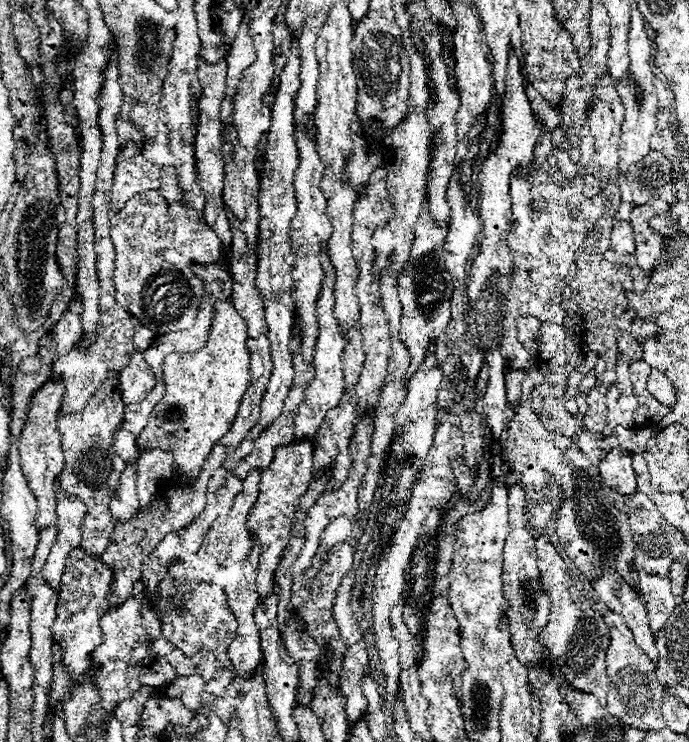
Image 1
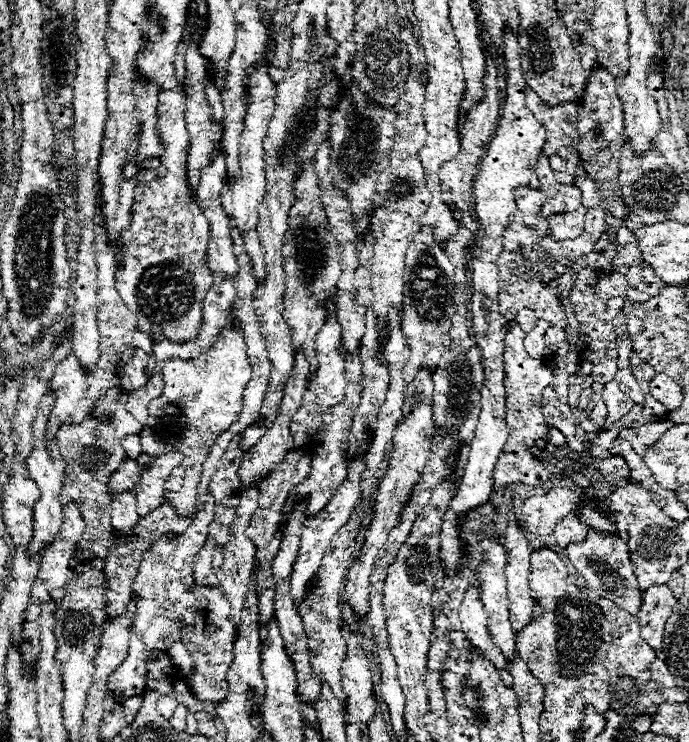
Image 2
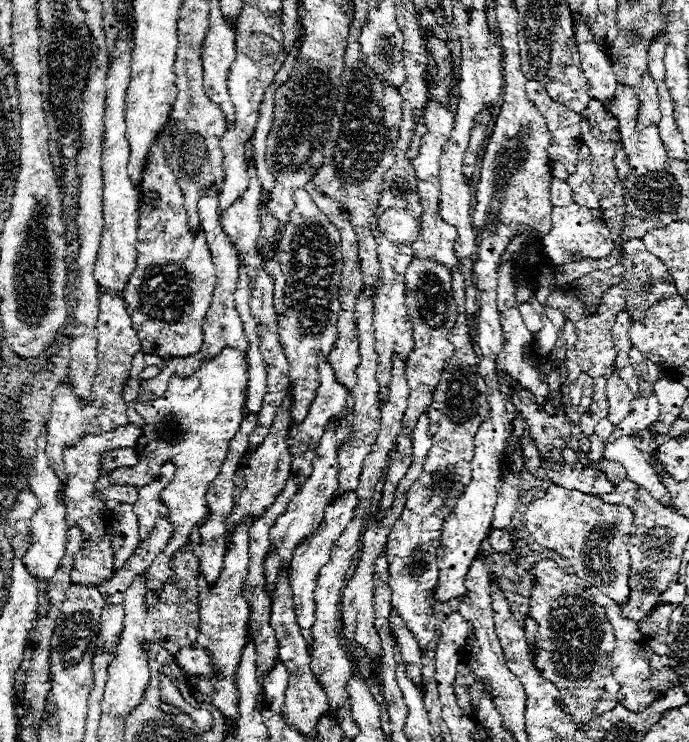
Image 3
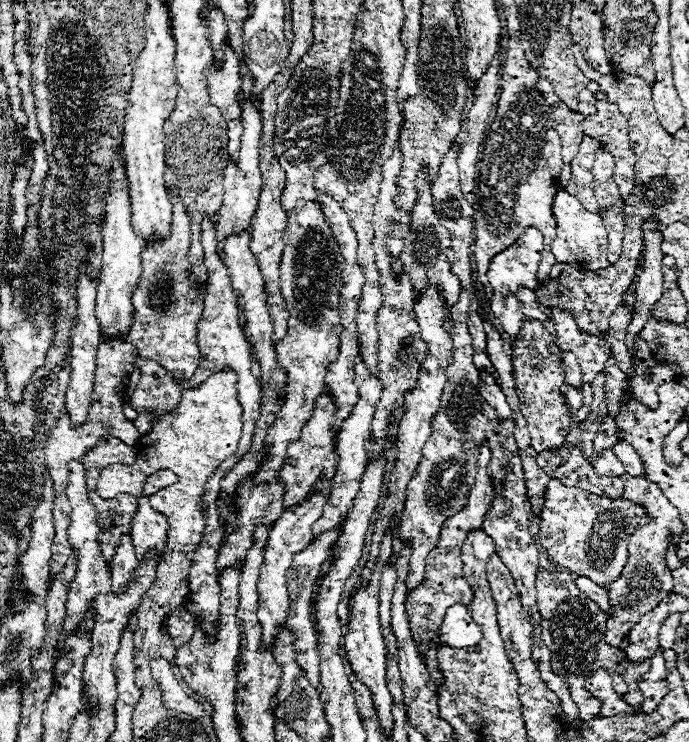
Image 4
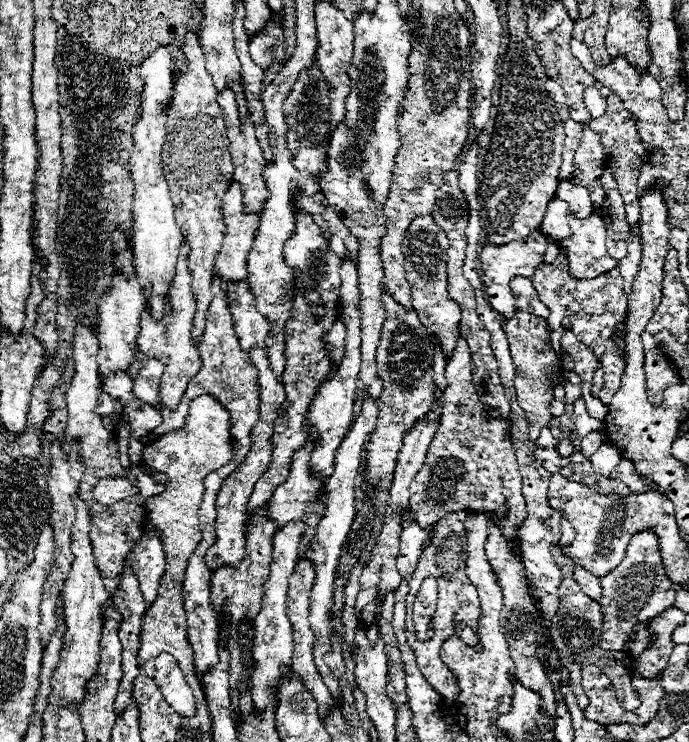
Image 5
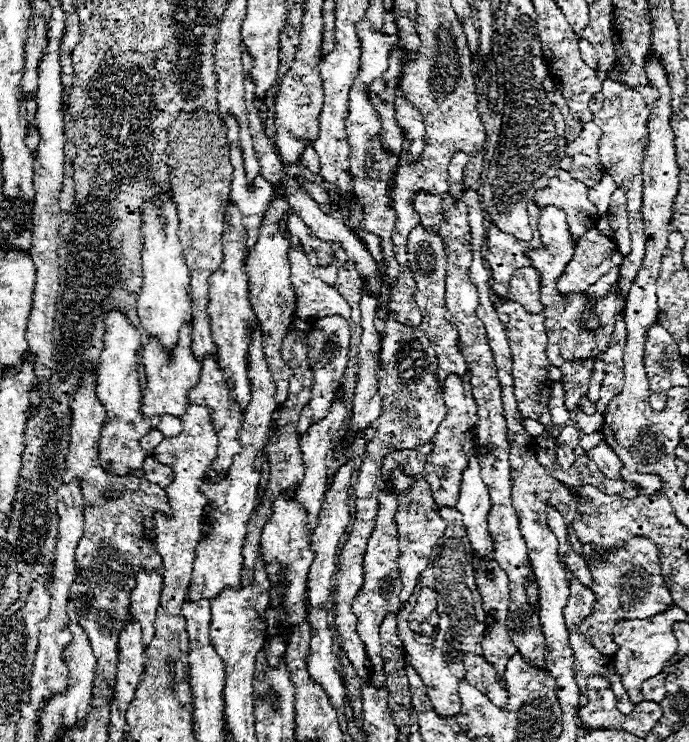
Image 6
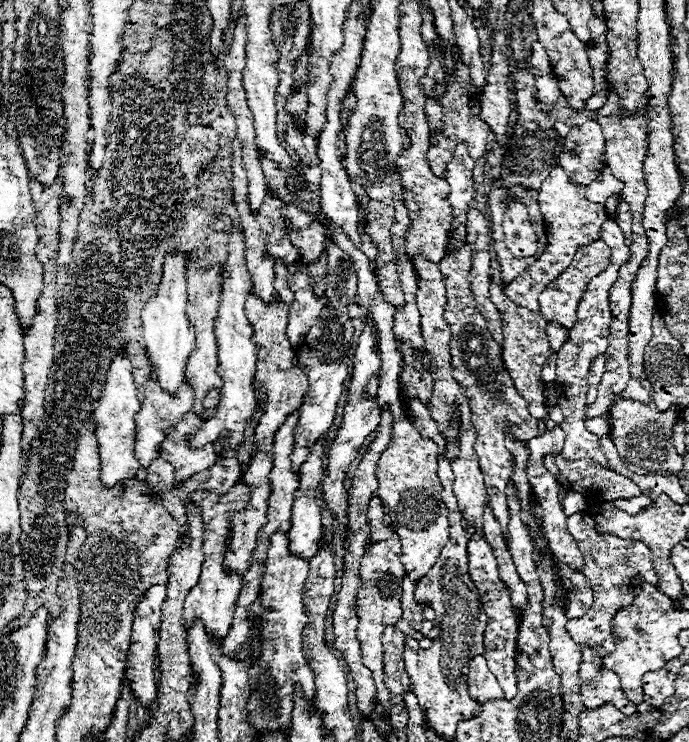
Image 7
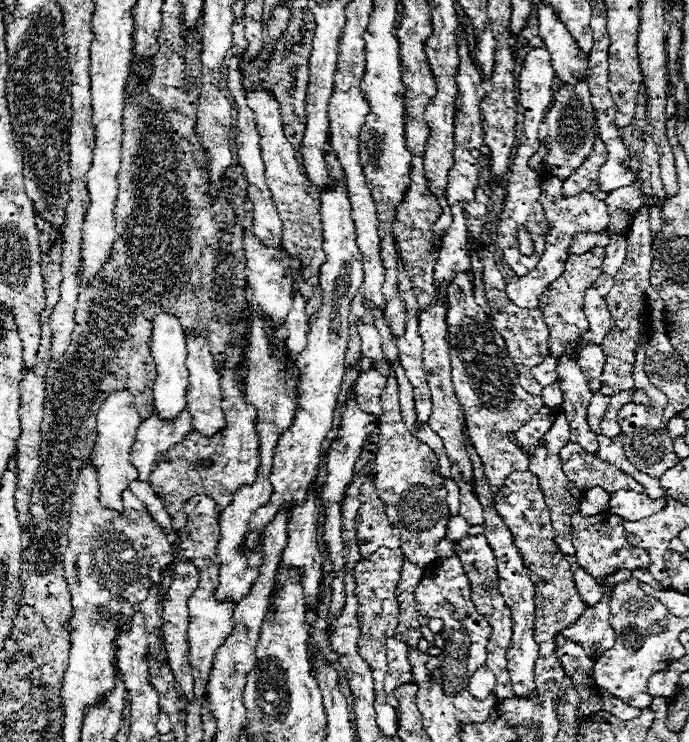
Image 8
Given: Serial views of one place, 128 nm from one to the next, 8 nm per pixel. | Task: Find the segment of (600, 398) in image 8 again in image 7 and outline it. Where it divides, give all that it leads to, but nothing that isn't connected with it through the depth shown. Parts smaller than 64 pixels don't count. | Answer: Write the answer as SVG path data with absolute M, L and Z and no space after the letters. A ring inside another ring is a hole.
M588 418L586 420L586 428L588 428L588 432L592 432L596 436L608 434L608 424L606 424L604 418Z

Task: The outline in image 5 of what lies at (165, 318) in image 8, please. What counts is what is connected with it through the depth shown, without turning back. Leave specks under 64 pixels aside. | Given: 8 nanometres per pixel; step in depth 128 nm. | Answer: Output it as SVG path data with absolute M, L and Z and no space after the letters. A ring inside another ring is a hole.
M158 48L144 60L140 66L140 78L144 82L140 98L140 116L132 128L132 180L134 180L134 208L132 208L132 252L138 280L146 290L146 296L152 298L150 308L154 318L162 318L170 306L164 304L170 280L174 278L176 258L182 246L182 232L174 220L174 204L170 200L170 190L160 166L160 152L166 140L166 114L172 100L172 56L166 48Z

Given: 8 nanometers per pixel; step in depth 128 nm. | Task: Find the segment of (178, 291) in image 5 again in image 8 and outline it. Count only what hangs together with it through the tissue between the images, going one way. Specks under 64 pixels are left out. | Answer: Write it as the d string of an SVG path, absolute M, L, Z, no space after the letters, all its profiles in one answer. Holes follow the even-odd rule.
M188 408L180 412L174 420L162 420L156 412L140 422L136 440L132 444L132 464L138 470L138 480L148 482L150 472L164 458L164 452L182 442L184 436L192 430L192 416Z

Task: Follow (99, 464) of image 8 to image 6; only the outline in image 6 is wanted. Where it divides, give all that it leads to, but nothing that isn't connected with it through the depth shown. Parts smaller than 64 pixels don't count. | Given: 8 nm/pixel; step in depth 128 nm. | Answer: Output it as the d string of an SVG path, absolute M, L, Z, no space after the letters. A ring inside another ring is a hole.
M114 308L106 316L106 334L104 334L104 348L100 354L100 364L96 370L96 396L106 408L106 420L100 436L100 462L108 472L114 474L128 474L130 470L140 470L144 460L148 458L148 452L140 448L140 438L146 436L152 428L158 426L160 416L144 418L140 414L142 406L142 388L138 384L138 358L136 352L142 346L142 334L136 326L128 322L124 312Z

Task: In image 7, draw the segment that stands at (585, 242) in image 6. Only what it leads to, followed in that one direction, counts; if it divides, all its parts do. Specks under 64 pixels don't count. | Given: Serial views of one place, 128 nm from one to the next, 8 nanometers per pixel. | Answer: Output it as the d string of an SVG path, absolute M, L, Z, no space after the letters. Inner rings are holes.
M594 240L592 244L582 246L582 248L576 252L572 264L558 276L558 280L552 280L552 284L540 294L540 312L544 314L544 318L546 318L548 322L554 320L554 322L562 324L564 328L570 328L570 326L576 322L578 302L580 302L580 298L582 298L588 282L590 282L594 276L598 276L600 272L604 272L604 268L608 266L608 262L610 262L610 248L606 246L604 240Z

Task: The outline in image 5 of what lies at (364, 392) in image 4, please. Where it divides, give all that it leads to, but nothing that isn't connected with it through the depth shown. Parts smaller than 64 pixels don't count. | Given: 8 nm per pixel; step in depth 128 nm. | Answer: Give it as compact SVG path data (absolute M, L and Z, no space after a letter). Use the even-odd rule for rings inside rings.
M364 396L362 400L362 412L360 416L354 420L354 424L350 426L348 434L344 436L340 448L336 450L336 462L334 462L334 472L326 482L324 488L324 516L320 518L318 526L316 526L316 534L312 536L312 540L308 542L306 548L306 556L316 564L316 582L314 588L310 592L310 626L314 632L314 662L318 672L322 674L322 680L326 682L326 686L330 688L334 698L340 698L340 688L334 680L334 676L330 674L328 666L324 664L324 654L330 652L330 624L328 624L328 612L330 612L330 604L332 604L332 590L334 590L334 580L336 580L336 568L338 568L338 558L342 554L342 546L348 540L350 534L350 526L352 520L356 516L356 478L360 474L360 466L362 466L362 450L364 444L368 440L368 434L374 432L376 428L376 420L378 420L378 402L372 400L370 396Z

